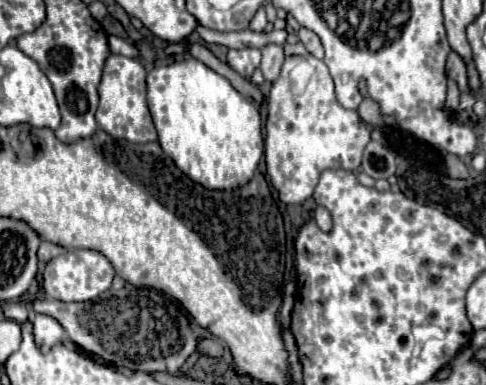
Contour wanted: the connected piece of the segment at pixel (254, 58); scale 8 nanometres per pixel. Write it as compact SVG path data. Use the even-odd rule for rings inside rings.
M250 47L250 49L228 49L226 63L236 73L240 73L246 79L250 79L252 71L260 65L260 57L262 57L262 53L256 47Z

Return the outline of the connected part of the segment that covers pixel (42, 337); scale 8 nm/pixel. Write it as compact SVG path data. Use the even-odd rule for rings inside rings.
M38 313L34 317L34 339L36 339L36 345L46 353L52 345L60 343L62 337L64 337L64 327L50 315L42 315Z

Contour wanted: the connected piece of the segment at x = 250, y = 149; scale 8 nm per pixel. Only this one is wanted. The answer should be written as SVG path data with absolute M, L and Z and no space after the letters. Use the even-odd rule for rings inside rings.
M184 59L148 73L148 105L162 151L206 189L234 189L252 179L264 153L260 111L232 83L198 59Z

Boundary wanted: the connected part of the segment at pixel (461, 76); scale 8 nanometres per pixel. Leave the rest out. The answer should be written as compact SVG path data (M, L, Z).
M450 53L450 55L448 55L446 71L448 71L448 77L450 77L450 79L454 79L454 81L458 83L458 87L460 87L460 91L462 91L462 93L468 93L468 91L470 91L466 65L464 65L464 61L462 61L456 53Z

